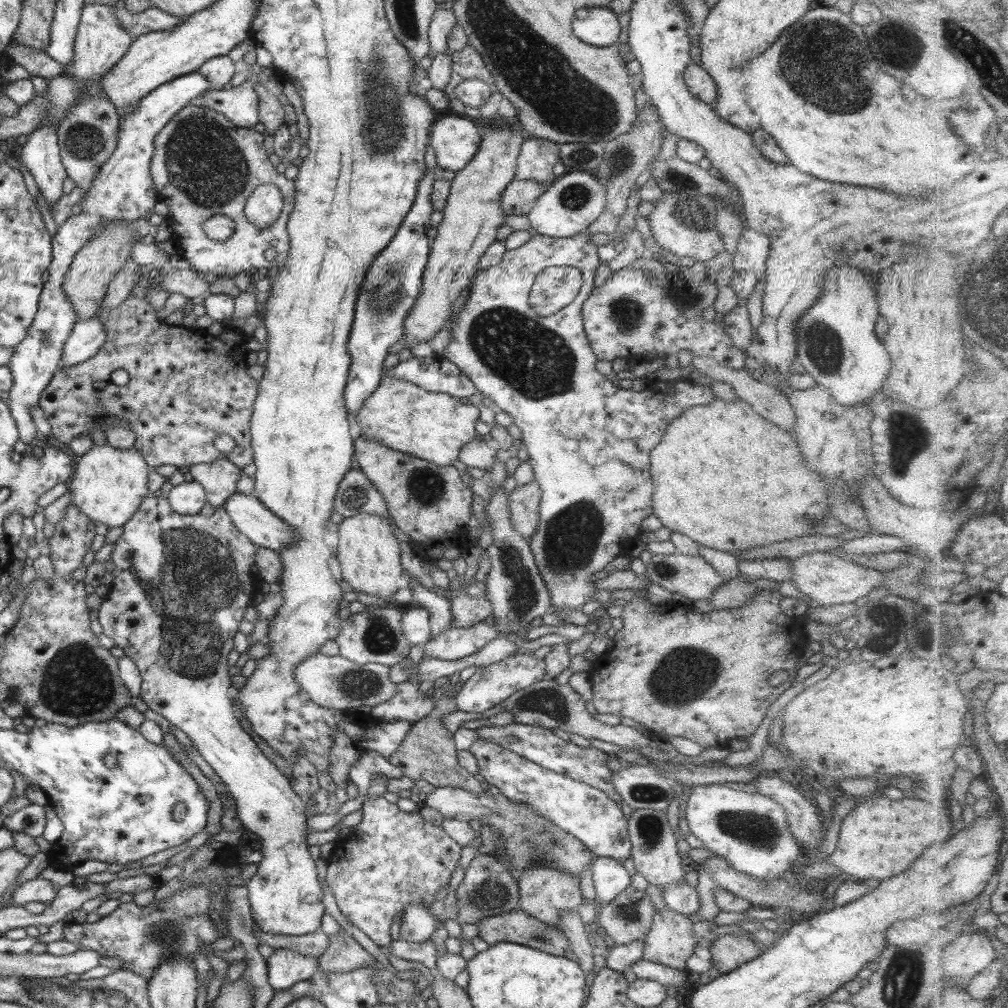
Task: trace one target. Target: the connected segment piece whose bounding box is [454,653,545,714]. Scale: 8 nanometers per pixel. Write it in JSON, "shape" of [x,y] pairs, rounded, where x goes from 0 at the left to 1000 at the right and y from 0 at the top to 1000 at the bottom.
{"shape":[[[529,648],[505,650],[495,657],[489,657],[479,663],[471,663],[470,669],[459,679],[450,691],[452,704],[457,706],[478,707],[505,693],[505,690],[517,686],[523,681],[537,676],[540,665],[539,654],[529,652]]]}

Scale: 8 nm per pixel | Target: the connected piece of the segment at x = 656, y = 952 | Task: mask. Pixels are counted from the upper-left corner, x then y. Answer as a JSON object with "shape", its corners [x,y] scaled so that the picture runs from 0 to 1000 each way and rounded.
{"shape":[[[658,901],[649,904],[646,920],[639,929],[637,951],[667,961],[679,962],[691,931],[682,908]]]}

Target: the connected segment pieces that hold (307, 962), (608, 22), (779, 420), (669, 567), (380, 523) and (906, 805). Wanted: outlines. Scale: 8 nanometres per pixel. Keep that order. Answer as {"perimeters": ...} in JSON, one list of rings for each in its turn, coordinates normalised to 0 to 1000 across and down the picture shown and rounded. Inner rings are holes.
{"perimeters":[[[[271,941],[270,946],[264,950],[265,972],[272,983],[283,982],[297,974],[306,971],[313,963],[315,962],[315,951],[313,949],[303,948],[302,946],[287,941]]],[[[584,6],[568,12],[567,33],[576,42],[598,48],[606,46],[614,36],[612,15],[599,6]]],[[[688,353],[684,359],[688,366],[692,367],[695,371],[699,371],[706,375],[706,377],[713,377],[713,379],[719,379],[727,385],[730,393],[738,397],[753,413],[761,415],[763,419],[767,419],[773,425],[781,427],[784,431],[788,426],[789,412],[785,402],[782,400],[780,393],[773,389],[773,386],[767,385],[759,380],[747,377],[747,374],[743,373],[739,367],[727,367],[715,362],[711,362],[709,357],[703,355],[703,353]]],[[[672,547],[667,550],[648,548],[644,558],[640,559],[638,563],[641,565],[640,571],[646,578],[658,581],[660,585],[668,588],[669,592],[681,597],[702,593],[712,581],[722,575],[713,570],[709,563],[693,551],[674,550]]],[[[357,508],[349,510],[344,514],[340,513],[338,517],[333,520],[334,529],[334,543],[332,544],[332,554],[335,562],[338,564],[337,571],[344,577],[350,585],[367,589],[374,593],[373,599],[386,600],[388,597],[380,598],[380,593],[384,595],[398,580],[398,568],[400,564],[397,561],[397,544],[396,537],[389,529],[389,522],[384,515],[378,514],[374,511]]],[[[866,792],[854,802],[846,802],[834,813],[830,825],[830,835],[819,855],[829,859],[833,867],[848,871],[884,871],[896,863],[922,839],[928,835],[939,835],[943,829],[943,813],[938,808],[938,800],[928,800],[916,794],[882,794]],[[894,800],[894,802],[884,802]]]]}

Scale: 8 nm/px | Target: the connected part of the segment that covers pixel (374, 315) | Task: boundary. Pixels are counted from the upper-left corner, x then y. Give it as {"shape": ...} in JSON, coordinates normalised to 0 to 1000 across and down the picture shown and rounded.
{"shape":[[[424,171],[414,181],[414,192],[408,207],[400,221],[392,230],[388,240],[368,259],[352,297],[352,311],[349,324],[345,331],[344,347],[348,354],[343,382],[340,388],[340,401],[346,411],[354,411],[357,403],[377,380],[380,369],[378,359],[384,352],[384,345],[399,334],[399,319],[410,306],[414,292],[418,288],[418,271],[424,262],[427,251],[423,231],[427,226],[426,213],[428,206],[426,193],[428,184],[437,177],[437,171]]]}

